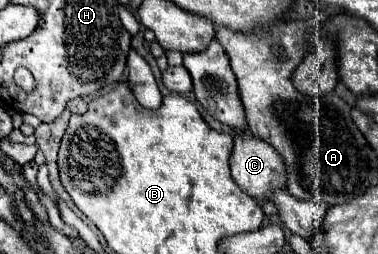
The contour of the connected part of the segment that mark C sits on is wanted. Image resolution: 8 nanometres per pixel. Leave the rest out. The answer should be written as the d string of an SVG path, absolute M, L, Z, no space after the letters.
M249 132L233 134L233 154L229 162L233 180L253 200L271 200L273 190L285 188L285 166L281 164L281 156L277 156L277 152L269 144L253 138Z

